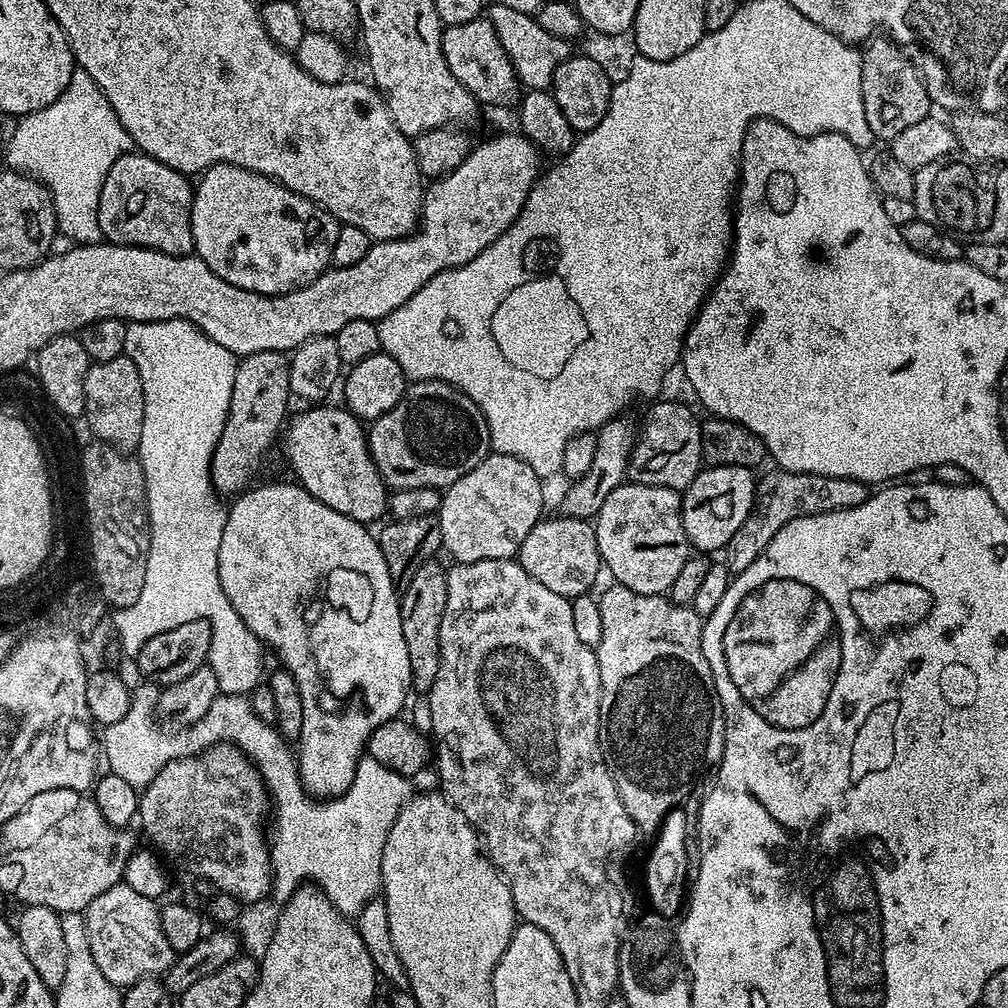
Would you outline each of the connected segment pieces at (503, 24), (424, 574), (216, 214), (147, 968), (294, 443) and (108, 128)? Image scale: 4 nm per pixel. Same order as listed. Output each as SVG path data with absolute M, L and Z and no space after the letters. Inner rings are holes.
M497 2L487 5L486 18L494 26L494 34L498 34L498 42L502 42L502 50L506 50L521 85L528 90L551 89L554 70L558 70L561 62L570 55L569 41L544 30L535 16L510 10L510 6L500 5Z
M437 559L427 560L418 568L410 580L410 586L403 589L400 599L400 617L402 618L402 634L405 635L407 650L410 653L410 666L412 674L412 688L426 694L431 691L434 678L438 674L440 665L440 630L442 614L445 613L446 606L446 582L448 581L447 569L445 565L438 563Z
M215 164L207 168L199 180L192 193L192 247L195 255L206 262L218 278L242 290L281 296L314 282L314 278L328 271L340 224L325 208L291 192L269 176L233 164Z
M125 882L98 894L83 914L86 934L90 938L90 954L98 970L121 990L146 976L159 977L166 973L178 957L170 942L166 942L166 934L162 934L157 901L143 897Z
M328 406L305 407L305 412L287 421L282 444L284 440L288 464L297 476L293 477L330 510L338 510L338 514L346 514L359 524L371 525L371 520L388 512L390 492L372 461L365 425L347 407L324 407Z
M79 66L73 67L72 77L66 86L66 90L62 90L62 94L58 94L58 98L54 98L54 102L50 102L50 106L46 106L37 112L31 112L29 116L21 116L15 121L16 129L12 132L12 137L8 140L8 164L7 167L13 172L24 172L27 176L34 176L40 183L45 184L48 193L52 195L54 202L54 210L56 211L56 226L61 237L72 240L73 245L81 244L98 244L101 243L102 237L100 227L98 226L98 202L102 198L102 182L106 182L106 174L110 170L112 161L118 159L133 151L134 145L130 134L122 126L122 122L118 118L118 114L114 114L114 110L110 106L110 102L102 94L102 90L94 82L94 78L90 78L90 74L86 74Z

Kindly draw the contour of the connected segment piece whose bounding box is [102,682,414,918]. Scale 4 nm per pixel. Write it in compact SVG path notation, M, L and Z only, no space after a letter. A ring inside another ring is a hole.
M140 682L132 692L130 710L126 710L126 715L118 722L103 729L102 755L108 759L107 771L118 775L133 788L143 790L171 760L194 756L216 744L236 745L256 765L268 790L274 814L276 810L276 825L272 828L272 834L270 830L271 899L276 902L289 900L298 886L311 882L326 894L326 898L339 910L341 916L356 918L381 891L382 850L386 846L386 838L390 838L390 826L394 826L398 814L413 795L414 789L408 785L411 784L409 777L382 766L382 762L364 758L356 765L354 782L350 782L350 786L341 796L324 799L309 796L300 782L298 760L293 749L292 752L288 749L291 748L289 741L285 740L273 725L262 722L262 718L254 714L252 701L247 695L219 695L210 710L202 714L202 718L198 718L193 724L176 726L180 728L167 732L152 721L152 715L157 715L158 712L160 693L161 689L155 683Z

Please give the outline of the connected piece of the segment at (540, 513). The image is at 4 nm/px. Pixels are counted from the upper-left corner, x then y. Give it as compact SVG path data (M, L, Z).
M492 452L474 466L462 478L458 478L449 488L443 489L438 519L440 522L440 542L443 551L449 552L457 564L473 564L483 560L511 560L519 553L526 534L545 515L544 488L542 478L526 462L510 454Z

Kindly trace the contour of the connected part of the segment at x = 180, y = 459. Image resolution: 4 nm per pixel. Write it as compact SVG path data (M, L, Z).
M155 320L129 323L124 355L128 356L142 378L144 417L138 459L146 482L148 502L160 502L164 510L148 510L148 514L166 514L168 530L180 526L226 526L228 508L212 486L212 455L218 446L222 426L230 410L230 394L234 390L237 357L226 346L218 346L189 320Z

